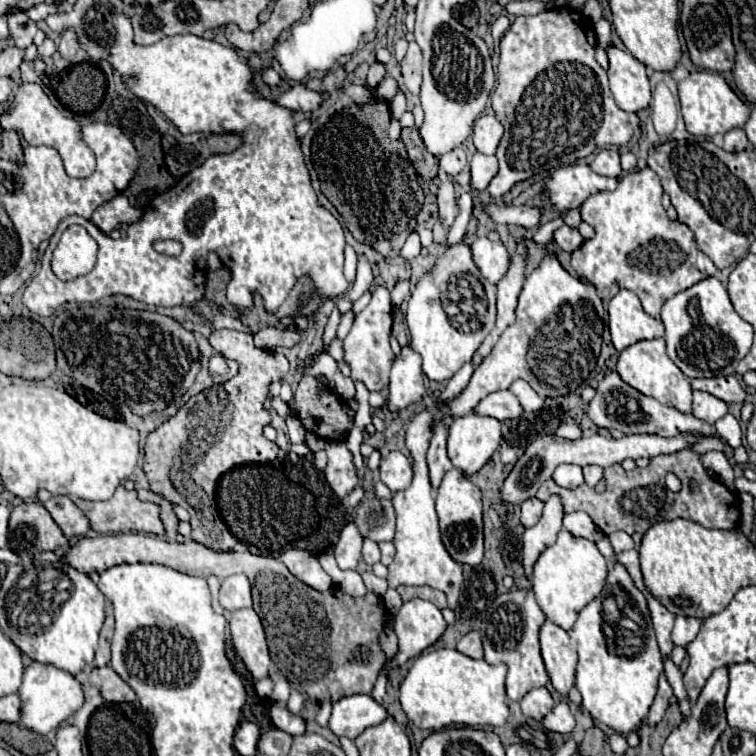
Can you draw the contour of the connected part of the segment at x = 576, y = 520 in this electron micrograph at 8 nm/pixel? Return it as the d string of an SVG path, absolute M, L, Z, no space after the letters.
M568 513L564 517L564 529L574 533L576 537L584 537L590 541L598 541L604 537L604 533L600 533L598 525L586 513Z

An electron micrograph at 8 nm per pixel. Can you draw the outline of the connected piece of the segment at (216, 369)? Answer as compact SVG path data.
M210 357L208 371L210 371L210 377L222 377L222 375L226 375L228 373L226 359L224 357Z

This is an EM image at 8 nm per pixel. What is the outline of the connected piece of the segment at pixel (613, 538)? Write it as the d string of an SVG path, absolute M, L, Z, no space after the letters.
M616 531L616 533L608 535L608 539L610 539L610 543L612 543L616 555L622 553L622 551L626 551L626 549L632 549L632 547L634 547L632 537L630 537L628 533L622 533L622 531Z

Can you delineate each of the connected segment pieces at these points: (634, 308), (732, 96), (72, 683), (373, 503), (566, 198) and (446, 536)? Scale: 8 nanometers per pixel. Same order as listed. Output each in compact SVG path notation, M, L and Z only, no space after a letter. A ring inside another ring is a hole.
M620 289L618 295L608 303L608 313L610 313L610 333L612 333L612 343L618 351L624 347L630 347L642 339L660 339L664 337L664 325L662 321L650 317L644 309L640 299L636 297L634 291L630 289Z
M694 71L686 79L678 83L680 91L680 103L682 103L682 115L686 121L686 129L692 135L704 135L704 137L714 137L716 133L726 133L734 127L744 127L748 115L750 115L750 105L742 101L730 85L724 81L720 73L714 71Z
M32 661L30 667L24 669L24 681L18 695L22 699L22 725L40 735L56 731L84 705L82 685L76 681L74 675L56 669L54 665L38 665L36 661Z
M376 497L364 499L354 513L354 521L360 533L376 543L394 539L394 509L390 501L380 501Z
M577 162L562 165L554 171L544 191L550 193L550 203L558 211L568 211L582 205L582 201L596 191L614 191L618 185L616 177L604 177L594 173L588 164Z
M450 469L442 479L436 497L436 511L440 517L442 543L450 557L462 565L478 567L484 557L484 527L482 527L482 493L458 469Z

